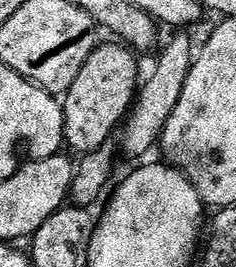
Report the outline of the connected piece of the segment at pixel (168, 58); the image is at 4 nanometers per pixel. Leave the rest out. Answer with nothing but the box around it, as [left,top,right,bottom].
[124,34,194,157]

